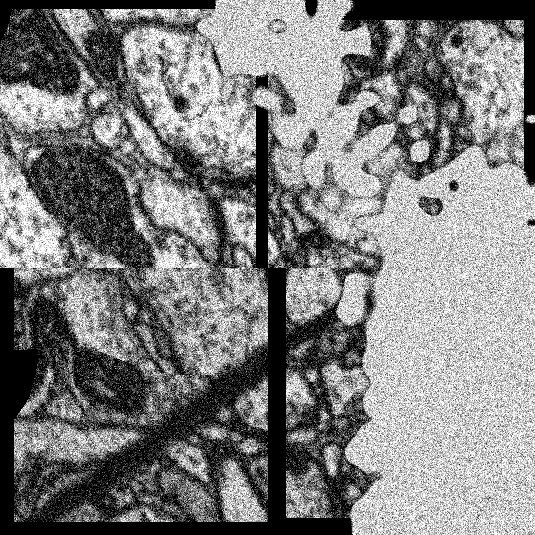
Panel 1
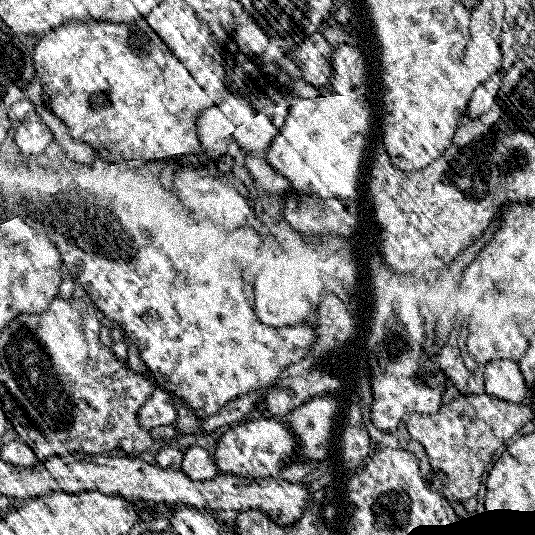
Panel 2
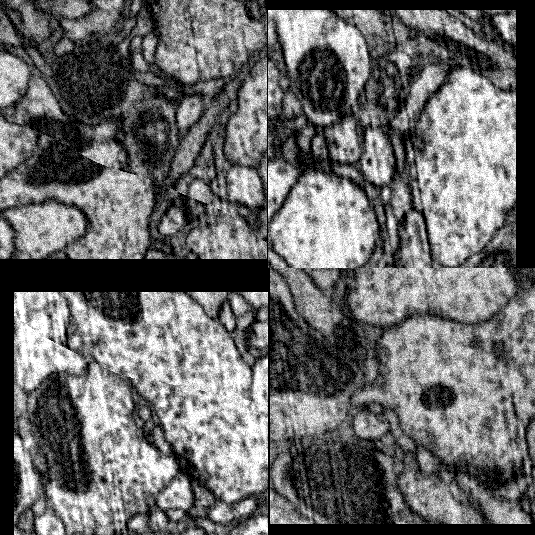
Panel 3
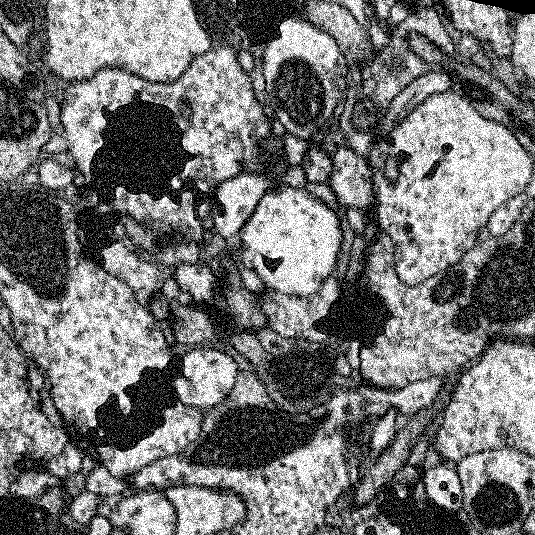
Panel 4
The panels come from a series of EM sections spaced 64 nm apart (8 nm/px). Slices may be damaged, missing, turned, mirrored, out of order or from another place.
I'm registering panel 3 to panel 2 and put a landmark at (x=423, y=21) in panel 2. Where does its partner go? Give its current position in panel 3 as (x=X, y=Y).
(x=509, y=111)

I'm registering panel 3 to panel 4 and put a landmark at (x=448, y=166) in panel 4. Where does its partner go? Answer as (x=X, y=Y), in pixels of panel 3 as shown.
(x=477, y=146)

